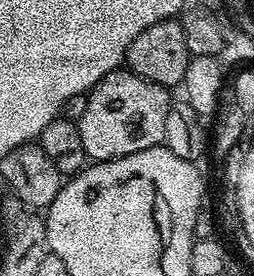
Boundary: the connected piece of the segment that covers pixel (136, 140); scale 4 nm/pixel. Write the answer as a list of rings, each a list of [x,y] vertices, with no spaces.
[[[127,68],[106,75],[93,90],[89,90],[86,112],[78,120],[82,148],[92,162],[109,162],[164,141],[166,116],[170,105],[169,91]]]

